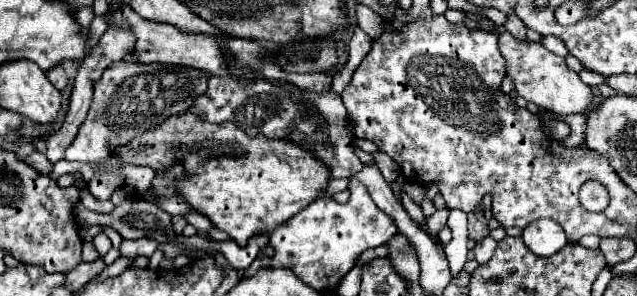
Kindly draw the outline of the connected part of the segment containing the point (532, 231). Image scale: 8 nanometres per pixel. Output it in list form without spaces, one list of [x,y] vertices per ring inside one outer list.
[[[538,219],[538,223],[532,223],[530,227],[526,227],[522,233],[522,239],[526,247],[538,257],[550,257],[568,243],[564,229],[550,219]]]

